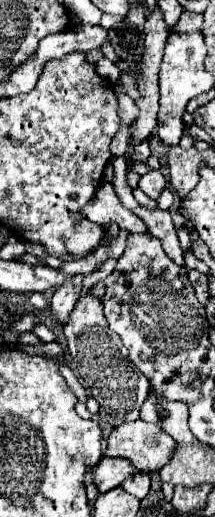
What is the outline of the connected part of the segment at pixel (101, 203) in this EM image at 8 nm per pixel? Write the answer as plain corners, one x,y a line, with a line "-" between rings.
102,183
98,187
94,199
84,209
80,209
80,213
94,223
100,223
100,225
116,223
120,229
126,229
130,233
148,231
144,221
120,203
112,183

